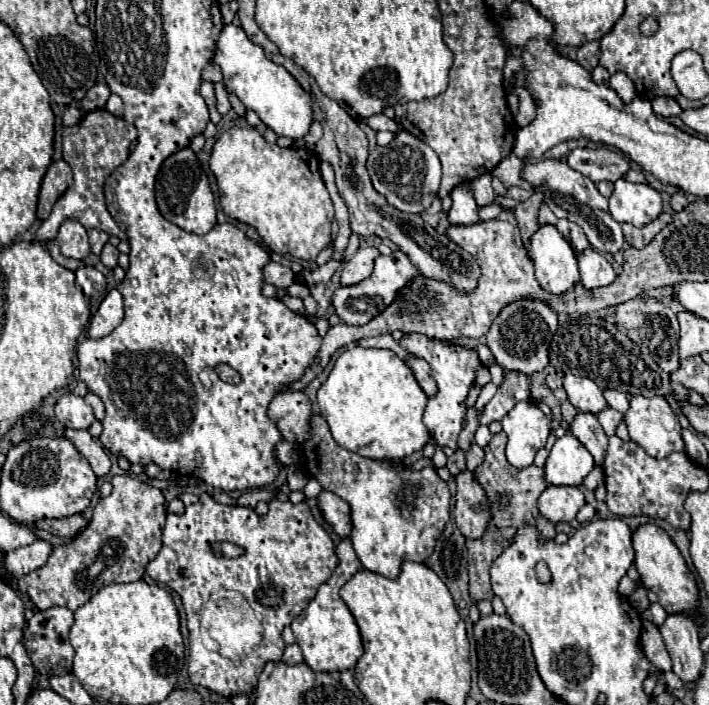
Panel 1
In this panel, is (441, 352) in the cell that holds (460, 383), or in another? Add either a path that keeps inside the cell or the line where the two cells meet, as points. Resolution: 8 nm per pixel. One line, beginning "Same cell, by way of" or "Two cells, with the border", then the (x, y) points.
Same cell, by way of (450, 380)

